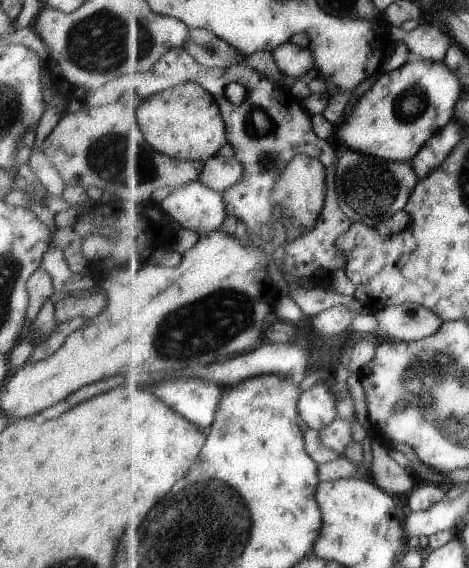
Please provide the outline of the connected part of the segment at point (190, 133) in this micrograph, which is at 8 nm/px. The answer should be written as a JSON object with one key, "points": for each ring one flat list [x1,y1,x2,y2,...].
{"points":[[187,82,164,89,138,106,138,120,147,141,165,155,178,160,203,160,217,155,228,143,226,123,207,88,200,83]]}

